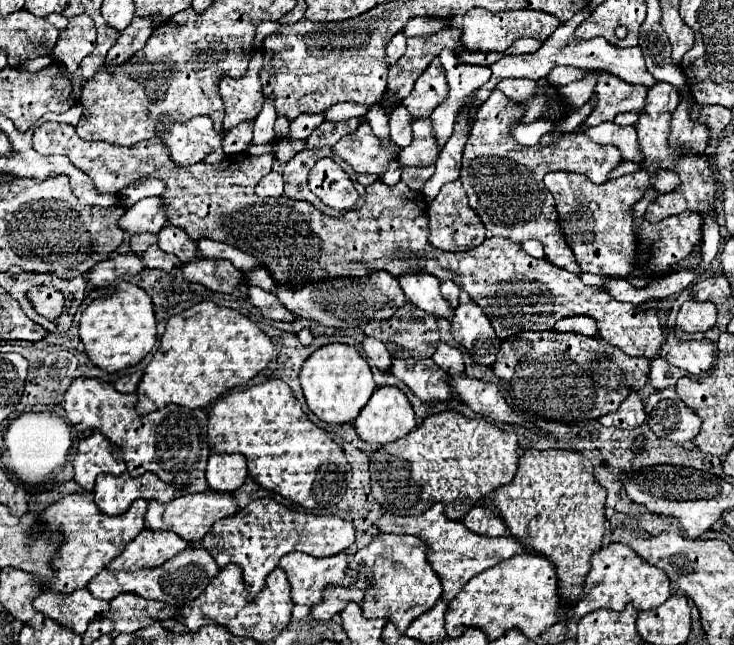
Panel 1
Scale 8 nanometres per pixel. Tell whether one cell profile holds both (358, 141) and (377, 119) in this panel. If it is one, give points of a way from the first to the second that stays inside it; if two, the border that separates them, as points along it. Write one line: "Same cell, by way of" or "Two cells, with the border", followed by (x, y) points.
Two cells, with the border (367, 122), (372, 128), (374, 135), (377, 135), (378, 139), (380, 139), (383, 148), (388, 148), (393, 142)

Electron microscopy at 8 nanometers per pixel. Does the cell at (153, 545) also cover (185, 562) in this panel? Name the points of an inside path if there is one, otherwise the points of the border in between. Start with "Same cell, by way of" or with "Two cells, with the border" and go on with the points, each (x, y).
Two cells, with the border (107, 568), (116, 571), (153, 569), (163, 565), (172, 557), (183, 553), (186, 549), (195, 548), (196, 545)

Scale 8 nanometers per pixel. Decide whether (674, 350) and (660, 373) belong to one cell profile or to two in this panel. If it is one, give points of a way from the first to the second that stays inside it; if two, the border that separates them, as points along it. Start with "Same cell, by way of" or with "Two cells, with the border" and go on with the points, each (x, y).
Two cells, with the border (659, 354), (665, 356), (672, 366), (686, 370), (690, 375), (697, 377)

